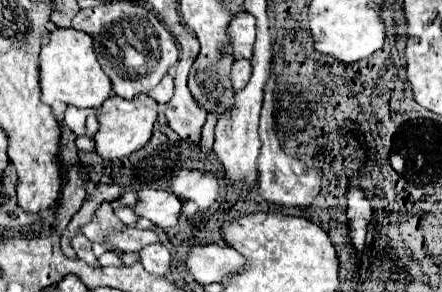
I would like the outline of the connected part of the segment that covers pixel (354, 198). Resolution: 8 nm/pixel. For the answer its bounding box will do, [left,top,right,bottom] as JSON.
[348,186,372,252]

